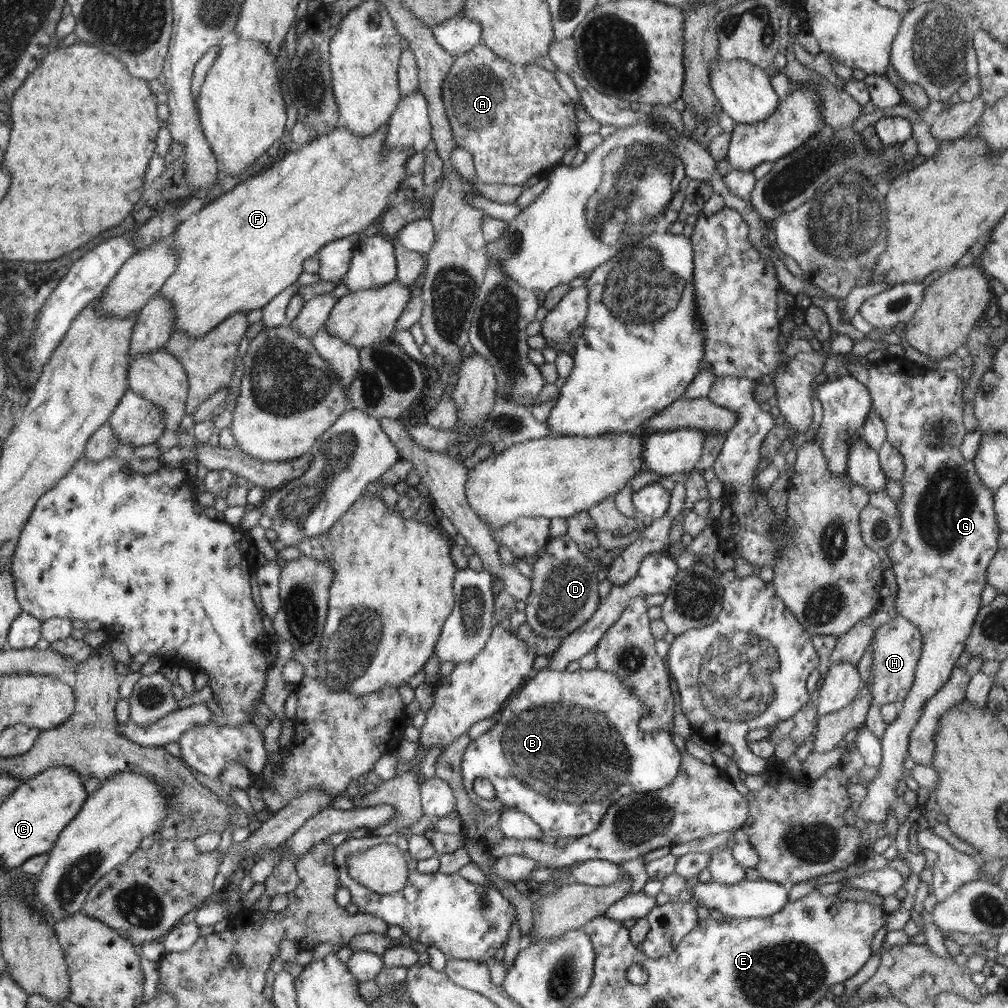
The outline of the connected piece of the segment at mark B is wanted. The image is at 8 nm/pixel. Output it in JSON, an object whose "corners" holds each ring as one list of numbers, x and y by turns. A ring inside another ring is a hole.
{"corners":[[550,668,535,670,533,675,525,682,525,686,518,691,518,694,514,698,510,698,505,704,504,710,500,714,500,720,488,732,482,734,476,740,472,740,462,756,460,772,466,794,479,811,484,810,477,815,476,836,484,842,486,830,498,827,502,809,510,807,527,814,532,820,535,820,535,823,540,827,540,831,546,837,554,837,555,839,572,837,576,839,596,830,608,807,618,802,625,794,652,792,669,786,674,778,678,776,682,755,673,744,672,736,658,730,648,733,639,728,639,721,646,715,646,708,642,706,640,699,636,698,634,694,630,694,630,692,631,688,624,681,621,681,621,678,618,678,614,673,598,668,593,670,578,669,574,672,552,670],[477,778,486,778,494,785,496,791,494,799,484,799,474,793,473,784]]}

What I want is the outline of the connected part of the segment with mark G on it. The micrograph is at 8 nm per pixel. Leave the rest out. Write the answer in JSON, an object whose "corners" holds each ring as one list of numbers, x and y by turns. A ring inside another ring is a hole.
{"corners":[[840,356,839,366,848,363,849,374,861,382,869,390,872,408,884,421,887,441,894,445,902,455,905,471,899,480,903,487,900,505,900,532,885,549,892,561,892,572,895,574,898,591,894,600,895,612,909,620,921,632,923,647,915,670,914,684,908,695,899,704,899,716,888,723,881,738,882,764,878,775,867,787,866,798,860,802,857,818,864,822,878,823,886,820,890,804,902,801,894,791,904,778,903,764,910,746,912,730,916,728,920,714,930,698,938,694,938,690,951,677,958,657,965,651,966,641,971,633,976,615,981,609,980,592,987,585,987,568,992,557,999,549,1001,528,996,522,994,499,991,490,982,484,976,474,973,461,967,461,960,454,960,445,967,433,963,425,963,390,966,382,962,381,956,371,921,368,910,365,903,367,871,366,854,362,854,357]]}

